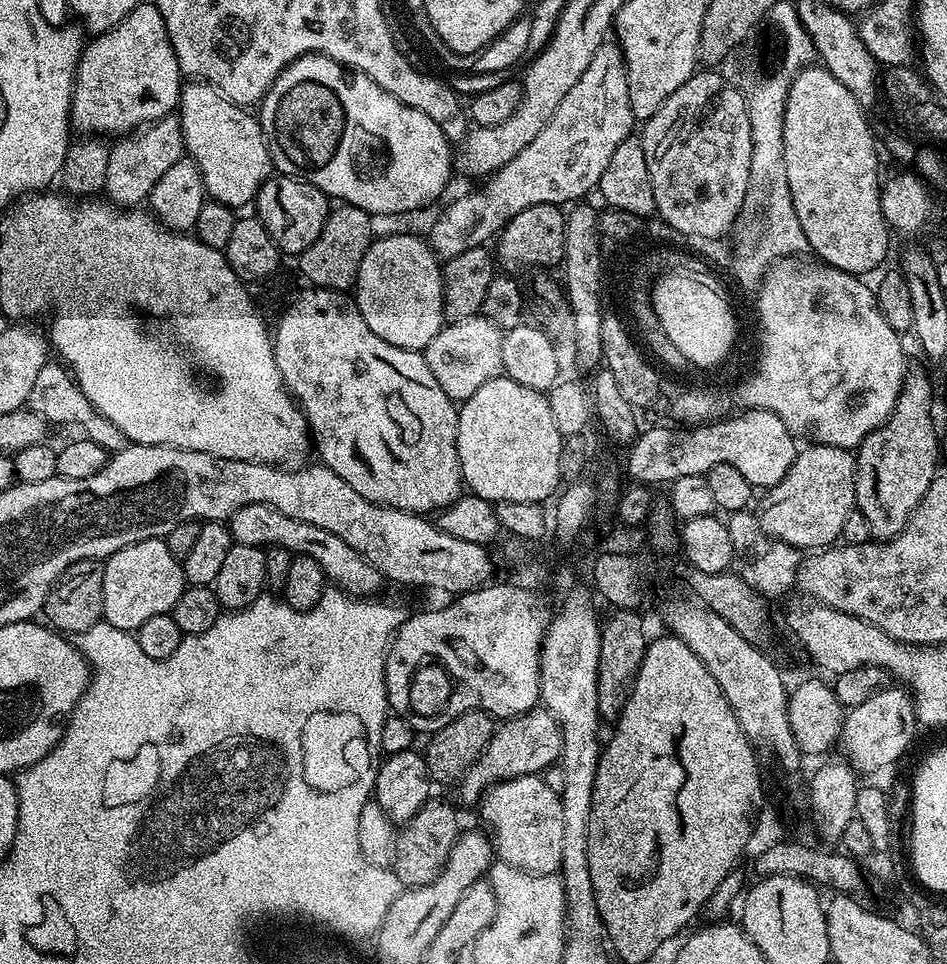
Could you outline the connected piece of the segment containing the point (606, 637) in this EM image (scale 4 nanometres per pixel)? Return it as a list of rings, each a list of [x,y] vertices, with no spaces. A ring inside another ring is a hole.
[[[616,610],[612,617],[603,621],[600,629],[601,650],[597,674],[597,712],[601,721],[615,722],[620,719],[628,701],[628,693],[640,663],[644,661],[644,651],[650,643],[650,636],[644,633],[644,620],[636,610]]]

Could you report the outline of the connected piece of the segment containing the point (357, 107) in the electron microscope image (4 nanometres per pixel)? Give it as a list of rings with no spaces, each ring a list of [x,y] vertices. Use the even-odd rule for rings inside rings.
[[[319,54],[300,56],[294,62],[287,64],[278,74],[278,78],[274,78],[270,90],[260,101],[258,119],[260,129],[264,132],[268,149],[272,155],[272,167],[277,173],[285,176],[297,176],[300,180],[310,182],[333,201],[358,206],[362,210],[366,210],[373,218],[400,216],[403,212],[416,212],[419,208],[426,207],[431,200],[438,199],[447,190],[448,179],[452,176],[452,168],[454,172],[453,145],[444,137],[438,122],[434,122],[434,118],[422,114],[422,110],[414,110],[414,106],[406,106],[406,102],[398,102],[398,98],[394,98],[394,94],[382,90],[382,86],[378,86],[378,82],[366,78],[366,74],[347,68],[345,64],[334,62],[329,56]]]

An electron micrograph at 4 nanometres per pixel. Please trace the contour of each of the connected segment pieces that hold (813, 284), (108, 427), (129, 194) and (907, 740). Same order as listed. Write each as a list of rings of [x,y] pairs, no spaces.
[[[785,258],[783,260],[776,261],[775,264],[772,265],[771,268],[768,269],[762,283],[759,285],[758,291],[760,293],[756,296],[756,316],[760,319],[760,353],[756,356],[756,372],[752,372],[748,377],[745,378],[744,381],[741,382],[740,385],[737,386],[736,389],[733,390],[732,393],[728,392],[711,392],[708,388],[692,388],[689,392],[684,392],[680,397],[675,401],[674,399],[670,404],[670,416],[673,416],[673,421],[679,422],[684,426],[693,426],[693,425],[701,425],[707,424],[709,421],[715,421],[717,418],[724,418],[729,415],[733,411],[732,404],[737,404],[737,409],[745,410],[745,409],[756,409],[758,411],[772,411],[774,414],[778,416],[785,423],[787,428],[792,434],[799,434],[798,432],[808,432],[812,428],[812,432],[817,441],[822,444],[829,444],[830,446],[838,446],[839,448],[847,448],[849,450],[855,450],[859,448],[860,443],[864,441],[866,436],[870,434],[874,429],[878,426],[882,426],[885,422],[890,418],[890,414],[894,410],[896,403],[900,398],[900,391],[902,390],[902,386],[904,385],[904,377],[909,375],[910,367],[908,368],[908,360],[904,357],[904,344],[902,341],[901,333],[895,332],[894,329],[890,326],[890,322],[886,322],[886,318],[882,318],[882,310],[878,306],[878,302],[876,301],[876,294],[873,288],[873,285],[870,283],[863,284],[865,281],[858,276],[852,276],[848,272],[843,272],[842,270],[838,270],[837,268],[831,268],[826,263],[823,262],[815,262],[816,264],[811,264],[810,261],[804,260],[808,258]]]
[[[49,362],[42,366],[42,370],[38,370],[38,378],[30,389],[27,407],[44,417],[52,426],[56,426],[56,424],[81,424],[84,427],[83,439],[98,442],[98,446],[102,446],[105,453],[111,454],[126,450],[130,443],[126,434],[122,430],[118,430],[118,426],[114,426],[114,422],[110,422],[110,418],[103,416],[88,401],[69,369],[63,363],[60,364]]]
[[[166,115],[162,119],[154,121],[153,124],[117,139],[111,145],[103,191],[105,195],[108,194],[107,199],[119,207],[137,207],[147,201],[149,193],[154,190],[154,186],[158,186],[158,178],[162,178],[162,174],[166,174],[166,170],[170,170],[170,166],[174,166],[174,162],[185,159],[185,156],[179,115]]]
[[[890,686],[862,702],[862,706],[847,709],[838,744],[844,747],[843,755],[857,773],[880,772],[903,758],[916,736],[916,728],[916,705],[911,695],[903,687]]]

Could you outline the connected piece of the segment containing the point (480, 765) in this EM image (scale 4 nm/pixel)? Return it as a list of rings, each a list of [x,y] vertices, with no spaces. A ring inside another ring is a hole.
[[[537,706],[520,716],[503,721],[495,729],[485,751],[465,770],[464,776],[458,781],[461,802],[472,806],[479,805],[484,793],[492,785],[501,784],[503,780],[543,773],[559,761],[562,750],[563,732],[559,722],[554,714],[543,706]]]

